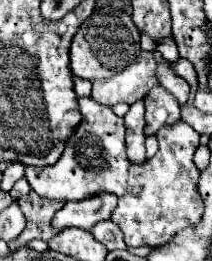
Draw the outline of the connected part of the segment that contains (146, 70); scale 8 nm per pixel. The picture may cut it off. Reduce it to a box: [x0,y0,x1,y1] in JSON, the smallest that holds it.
[91,51,159,107]

